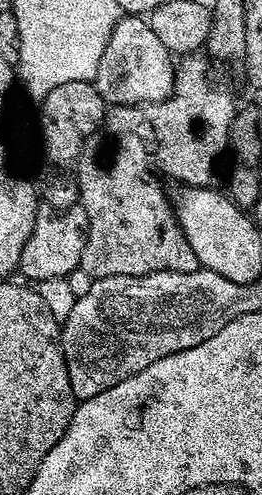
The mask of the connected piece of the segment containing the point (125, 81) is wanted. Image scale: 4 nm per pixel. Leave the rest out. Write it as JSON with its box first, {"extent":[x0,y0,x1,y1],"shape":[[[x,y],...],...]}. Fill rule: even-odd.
{"extent":[94,16,175,107],"shape":[[[123,16],[113,28],[101,62],[95,69],[94,86],[108,107],[138,106],[141,102],[160,102],[171,95],[175,83],[173,55],[153,33],[150,21],[143,16]]]}

